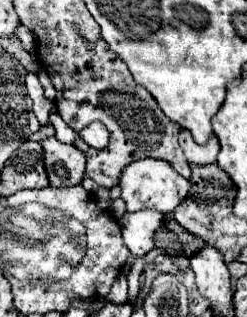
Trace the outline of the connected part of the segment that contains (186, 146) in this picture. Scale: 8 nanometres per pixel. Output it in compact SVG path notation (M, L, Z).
M181 130L179 132L179 146L185 152L185 158L193 164L211 164L217 160L219 140L215 136L211 136L207 144L199 146L193 142L193 136L187 130Z

